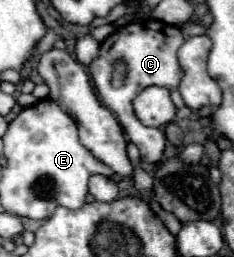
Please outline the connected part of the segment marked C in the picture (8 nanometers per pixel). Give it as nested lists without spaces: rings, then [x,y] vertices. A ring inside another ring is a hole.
[[[148,18],[148,20],[136,20],[130,22],[122,28],[118,28],[114,34],[110,34],[102,44],[100,44],[100,54],[98,58],[90,64],[90,74],[94,80],[94,86],[102,98],[102,102],[116,112],[126,138],[138,146],[140,156],[144,162],[150,164],[158,164],[164,156],[164,146],[166,146],[166,136],[164,132],[160,132],[158,128],[150,128],[144,126],[132,110],[132,100],[138,92],[142,92],[148,86],[157,85],[173,90],[178,88],[178,80],[182,76],[182,70],[178,68],[178,60],[176,60],[176,52],[178,48],[184,44],[184,34],[180,32],[178,26],[170,26],[164,24],[160,20]],[[118,64],[122,64],[124,68],[128,68],[128,74],[124,74],[124,82],[122,86],[114,88],[112,86],[112,74],[118,68]]]

